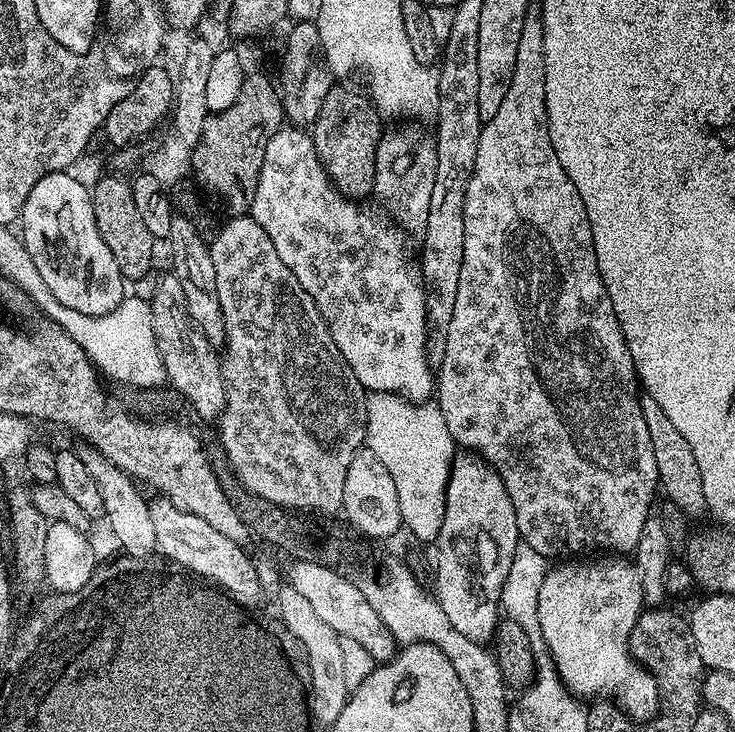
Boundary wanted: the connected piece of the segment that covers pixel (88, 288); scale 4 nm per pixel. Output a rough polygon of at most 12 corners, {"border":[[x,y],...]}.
{"border":[[71,171],[30,190],[18,224],[62,306],[101,316],[126,281]]}

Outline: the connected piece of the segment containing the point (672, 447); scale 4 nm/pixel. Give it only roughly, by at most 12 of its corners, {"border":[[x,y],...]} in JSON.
{"border":[[640,396],[654,446],[659,491],[689,521],[708,512],[694,450],[662,411]]}

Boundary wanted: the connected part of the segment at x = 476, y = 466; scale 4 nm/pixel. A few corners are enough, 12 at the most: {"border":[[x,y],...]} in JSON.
{"border":[[457,455],[434,595],[458,634],[493,639],[520,531],[504,484]]}

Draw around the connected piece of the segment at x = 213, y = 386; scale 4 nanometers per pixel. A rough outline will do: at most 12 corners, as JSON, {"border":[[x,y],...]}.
{"border":[[175,272],[152,292],[167,383],[204,416],[224,399],[218,352],[192,323]]}

